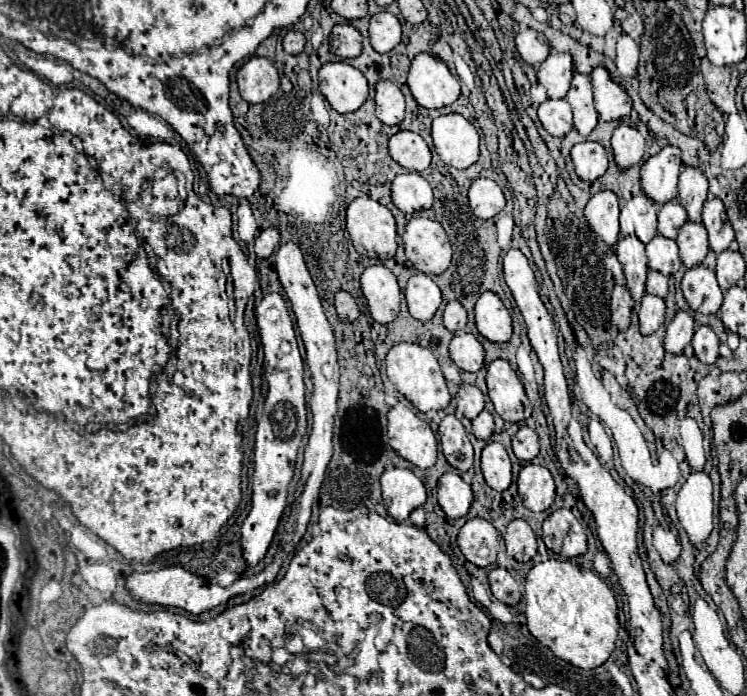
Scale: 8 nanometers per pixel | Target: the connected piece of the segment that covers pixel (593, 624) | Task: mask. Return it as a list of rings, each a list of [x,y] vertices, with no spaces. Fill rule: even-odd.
[[[545,560],[531,568],[525,582],[525,616],[529,632],[557,658],[593,670],[615,650],[619,620],[609,586],[593,572],[581,572],[569,560]]]

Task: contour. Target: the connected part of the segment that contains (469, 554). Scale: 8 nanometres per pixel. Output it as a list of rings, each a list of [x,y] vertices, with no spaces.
[[[483,518],[467,520],[465,526],[459,530],[457,544],[463,556],[481,568],[495,564],[497,550],[499,550],[499,532],[495,526]]]

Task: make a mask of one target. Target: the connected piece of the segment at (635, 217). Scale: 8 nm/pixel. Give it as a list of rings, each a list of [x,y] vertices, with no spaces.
[[[633,196],[621,208],[621,236],[635,234],[643,244],[657,234],[657,204],[647,196]]]

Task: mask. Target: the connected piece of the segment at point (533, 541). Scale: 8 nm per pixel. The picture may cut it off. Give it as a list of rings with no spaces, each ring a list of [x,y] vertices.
[[[513,520],[503,536],[507,554],[517,562],[529,562],[537,554],[537,538],[525,520]]]

